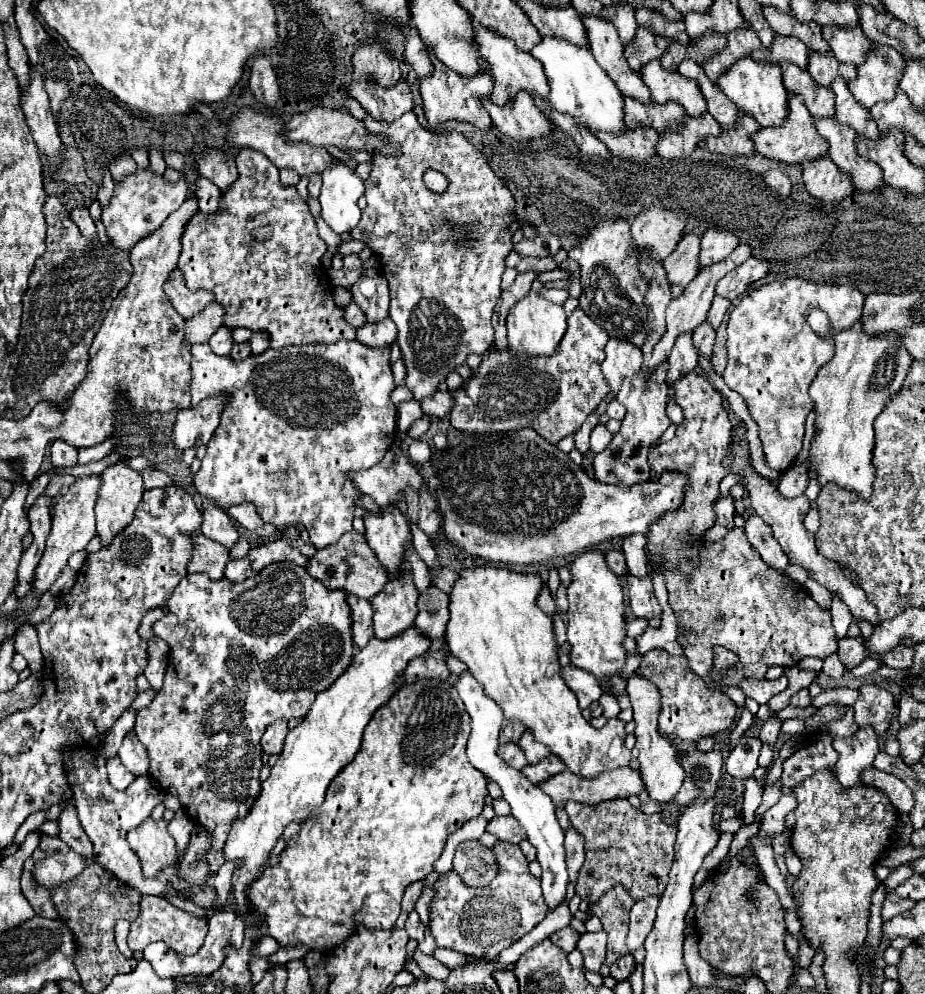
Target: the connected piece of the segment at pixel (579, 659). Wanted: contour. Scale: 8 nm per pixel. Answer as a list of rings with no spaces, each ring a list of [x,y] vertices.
[[[586,551],[578,555],[572,565],[572,585],[568,587],[568,641],[572,645],[570,661],[576,667],[590,671],[596,679],[608,679],[610,689],[614,689],[614,697],[622,709],[630,707],[630,697],[626,693],[626,679],[622,669],[626,665],[626,649],[622,641],[626,639],[626,619],[624,619],[624,591],[620,585],[620,577],[612,573],[604,563],[604,553]]]

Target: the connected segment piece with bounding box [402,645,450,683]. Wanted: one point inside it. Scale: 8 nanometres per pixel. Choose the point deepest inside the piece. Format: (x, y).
(430, 664)

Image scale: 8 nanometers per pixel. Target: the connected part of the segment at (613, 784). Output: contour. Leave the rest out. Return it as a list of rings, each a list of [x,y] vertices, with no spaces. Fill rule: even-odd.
[[[620,767],[614,771],[606,771],[602,775],[598,775],[596,779],[584,779],[578,777],[570,771],[562,771],[558,775],[554,775],[552,779],[548,779],[546,783],[540,785],[540,789],[552,797],[554,805],[558,809],[562,809],[566,805],[566,801],[578,801],[578,803],[586,803],[586,805],[596,805],[600,801],[606,799],[618,799],[618,797],[630,797],[630,795],[640,795],[642,791],[646,791],[646,785],[642,785],[642,777],[638,771],[630,769],[630,767]]]

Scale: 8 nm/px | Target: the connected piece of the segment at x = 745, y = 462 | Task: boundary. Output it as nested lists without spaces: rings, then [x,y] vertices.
[[[740,421],[738,427],[732,431],[732,443],[730,443],[730,453],[726,455],[726,469],[730,469],[730,473],[736,473],[740,475],[740,485],[746,489],[746,495],[748,495],[748,501],[750,501],[750,507],[754,509],[754,513],[758,517],[762,517],[770,527],[772,527],[772,533],[776,537],[776,541],[782,545],[784,553],[790,557],[790,563],[794,565],[800,565],[804,567],[806,571],[810,571],[812,579],[818,581],[822,587],[826,587],[828,591],[838,591],[844,599],[844,603],[850,607],[852,615],[856,619],[868,619],[872,625],[878,625],[878,619],[876,619],[876,607],[866,599],[866,593],[854,585],[850,579],[846,579],[840,571],[840,565],[834,563],[834,561],[826,561],[826,557],[822,557],[818,551],[816,551],[816,545],[814,545],[814,535],[808,533],[804,529],[804,517],[806,513],[810,511],[810,501],[806,495],[800,495],[796,499],[786,499],[778,493],[778,485],[776,481],[768,481],[766,477],[762,477],[754,467],[752,467],[752,461],[750,461],[750,451],[748,451],[748,441],[746,441],[746,425]]]

